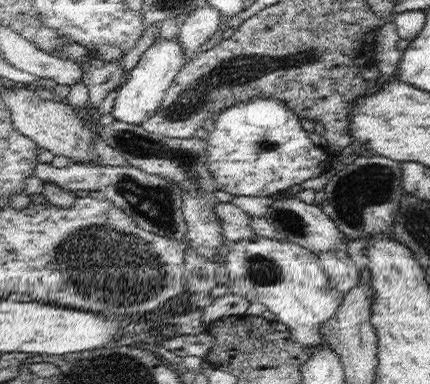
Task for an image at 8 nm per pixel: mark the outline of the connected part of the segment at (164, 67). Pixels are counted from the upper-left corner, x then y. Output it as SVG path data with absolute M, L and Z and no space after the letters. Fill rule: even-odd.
M158 39L143 54L137 66L130 72L116 98L114 114L118 120L143 125L162 107L165 97L186 65L183 43L180 39Z

